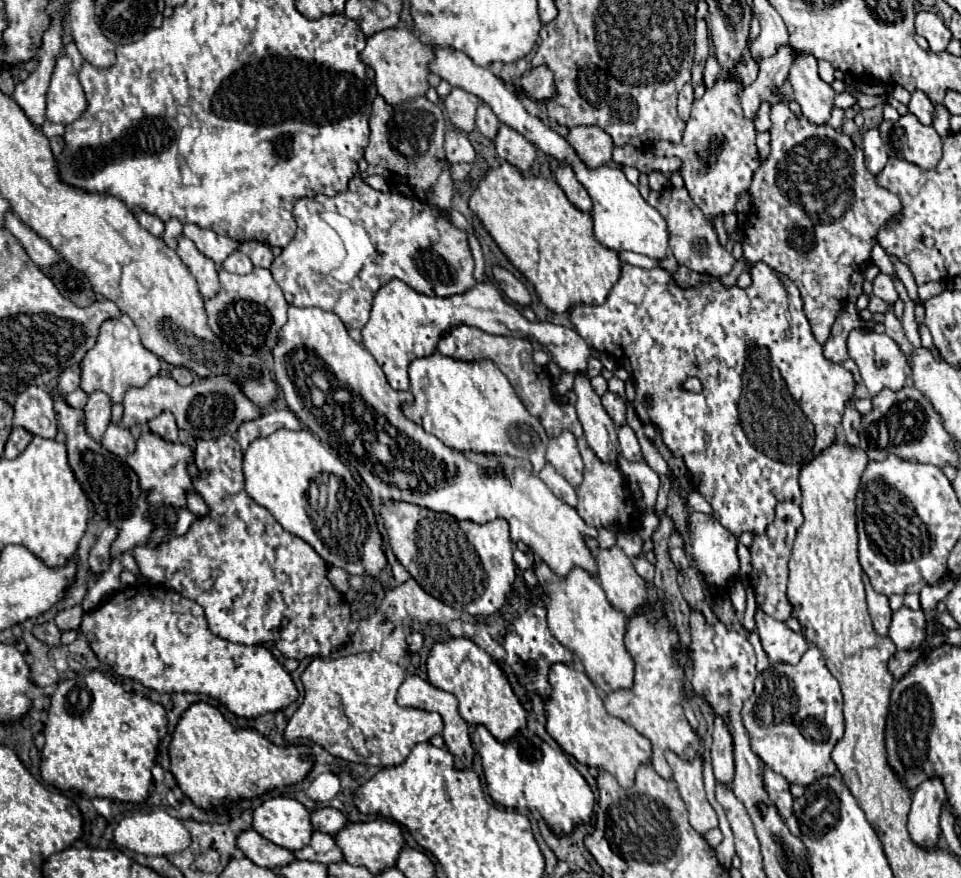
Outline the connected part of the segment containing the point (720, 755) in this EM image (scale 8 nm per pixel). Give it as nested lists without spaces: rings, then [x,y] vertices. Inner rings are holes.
[[[716,717],[716,721],[714,721],[714,743],[710,747],[710,761],[712,761],[716,781],[730,789],[732,775],[734,775],[732,735],[730,735],[724,719],[720,719],[720,717]]]

